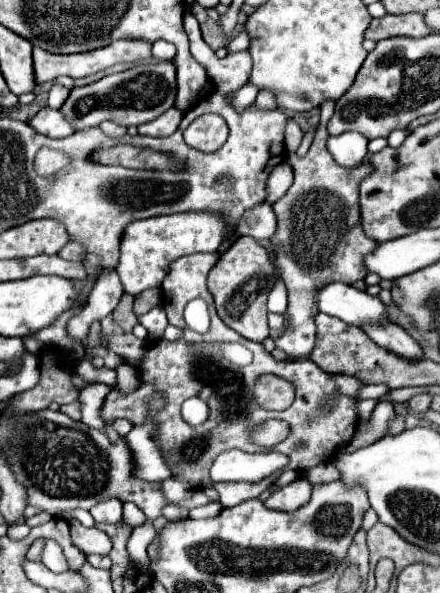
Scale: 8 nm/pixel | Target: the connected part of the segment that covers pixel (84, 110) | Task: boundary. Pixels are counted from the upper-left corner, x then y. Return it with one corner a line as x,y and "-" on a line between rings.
172,62
138,64
130,70
104,76
102,80
88,84
84,88
74,88
66,98
64,106
60,108
60,112
72,124
74,130
98,126
104,120
112,120
120,126
140,126
172,108
174,96
176,96
176,78

